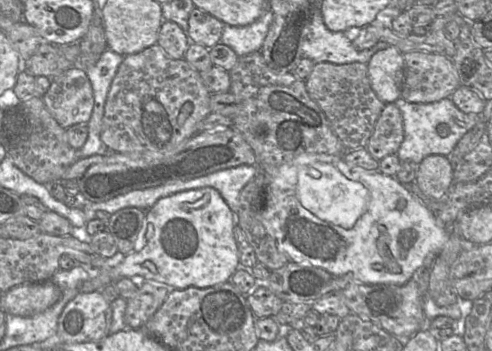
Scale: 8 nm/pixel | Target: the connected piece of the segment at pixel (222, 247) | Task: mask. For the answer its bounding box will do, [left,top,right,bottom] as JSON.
[109,187,238,289]

